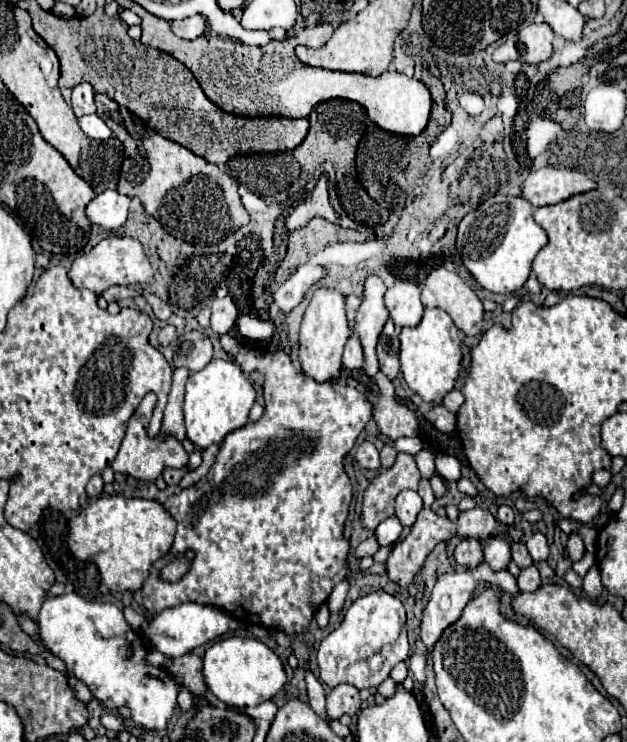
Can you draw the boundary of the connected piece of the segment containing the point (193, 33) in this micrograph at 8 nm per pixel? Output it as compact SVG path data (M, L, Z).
M193 15L193 17L187 17L187 19L181 19L181 21L173 21L171 23L171 29L175 35L179 35L181 39L189 39L189 41L195 41L199 39L201 35L205 35L207 31L207 23L201 15Z

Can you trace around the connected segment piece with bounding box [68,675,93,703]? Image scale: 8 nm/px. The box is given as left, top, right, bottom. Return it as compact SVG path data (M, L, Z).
M74 675L68 678L69 685L73 689L75 696L82 702L88 703L93 699L93 695L89 688Z

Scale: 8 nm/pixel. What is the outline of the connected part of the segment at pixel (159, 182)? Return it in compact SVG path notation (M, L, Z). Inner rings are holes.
M95 95L97 115L107 123L115 137L125 143L125 159L117 189L123 195L139 197L145 211L153 215L165 231L187 243L221 243L241 225L249 223L249 213L241 205L237 181L219 171L217 165L197 157L183 145L157 135L153 129L143 129L143 135L129 135L119 113L119 105L107 95ZM187 185L187 191L173 191Z

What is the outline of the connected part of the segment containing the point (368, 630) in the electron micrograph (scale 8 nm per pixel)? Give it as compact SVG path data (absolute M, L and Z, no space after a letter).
M375 591L357 599L347 611L341 625L329 633L317 651L321 683L337 687L341 683L355 685L357 689L379 687L391 673L391 669L409 657L405 609L403 603L385 593Z

